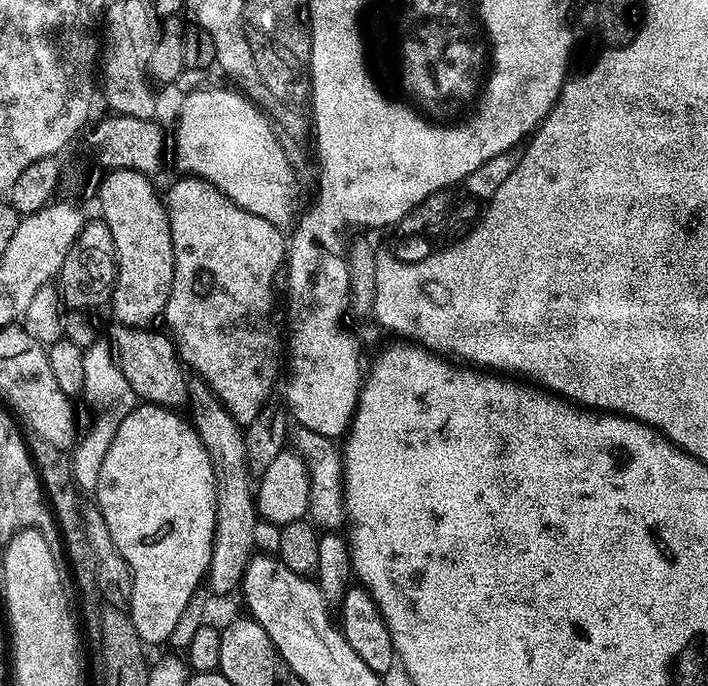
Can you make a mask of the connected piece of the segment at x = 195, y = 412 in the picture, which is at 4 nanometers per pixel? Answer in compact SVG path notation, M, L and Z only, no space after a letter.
M199 378L188 380L186 408L192 411L190 423L200 435L202 446L206 446L210 454L210 466L216 479L216 538L212 542L212 557L206 584L213 593L216 591L218 595L224 596L235 588L237 591L243 585L248 564L256 552L254 526L258 523L258 513L254 484L246 462L244 430L226 411L220 399Z

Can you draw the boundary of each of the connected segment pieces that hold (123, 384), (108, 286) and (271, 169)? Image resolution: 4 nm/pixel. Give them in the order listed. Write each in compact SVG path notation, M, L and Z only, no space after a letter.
M98 338L84 349L82 370L85 371L83 379L83 397L98 410L94 416L92 428L79 439L70 454L72 462L72 477L77 487L88 492L95 491L98 474L101 472L102 461L110 448L110 442L118 432L118 427L126 416L133 412L138 403L138 397L133 392L130 382L122 374L120 365L116 363L113 345L109 339Z
M95 219L85 223L60 267L60 298L63 307L68 310L93 310L99 304L107 305L112 298L112 288L116 285L114 238L110 238L110 230L104 225L103 219Z
M231 90L232 92L192 92L184 100L180 108L180 121L176 124L176 164L181 168L181 173L189 176L199 176L201 180L208 180L218 191L226 194L242 210L254 214L258 218L266 218L266 222L277 226L291 225L292 220L292 168L288 165L288 156L284 153L281 137L274 131L274 124L268 116L262 114L259 108L255 107L247 99L243 92Z

